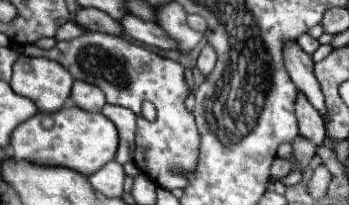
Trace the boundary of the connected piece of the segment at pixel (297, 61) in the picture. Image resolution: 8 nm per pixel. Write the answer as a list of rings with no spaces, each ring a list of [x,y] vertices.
[[[290,40],[284,44],[284,66],[286,66],[292,82],[296,84],[296,88],[300,88],[308,96],[312,106],[322,114],[324,96],[322,96],[318,80],[312,72],[312,64],[314,64],[312,56],[302,52],[302,48],[296,44],[296,40]]]

